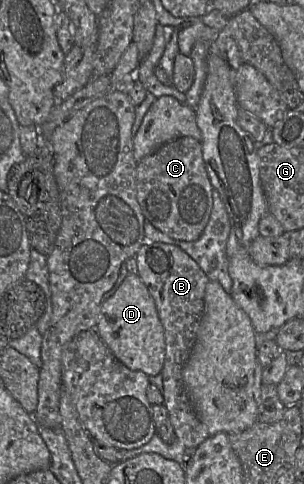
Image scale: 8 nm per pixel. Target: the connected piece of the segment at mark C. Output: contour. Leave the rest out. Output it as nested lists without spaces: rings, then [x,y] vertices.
[[[180,137],[143,158],[136,166],[136,189],[145,221],[175,240],[191,242],[200,237],[213,206],[213,186],[199,141]]]

